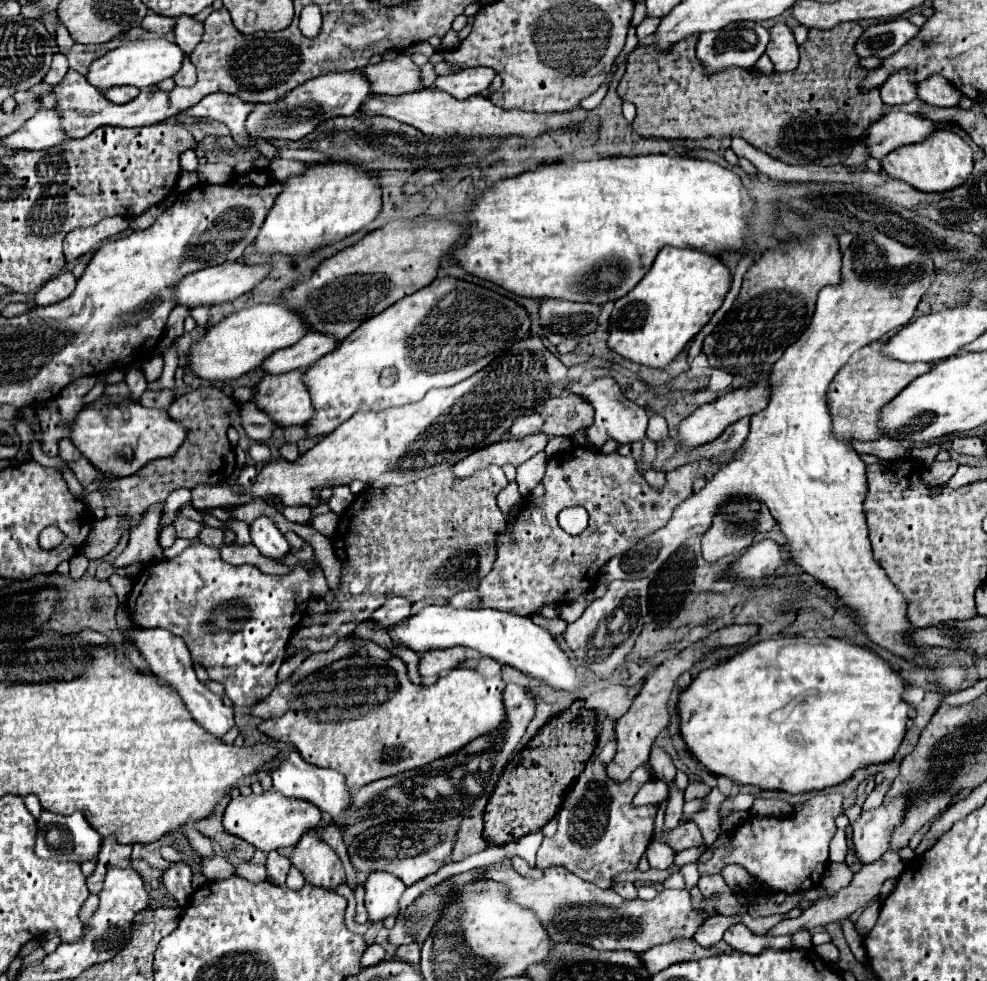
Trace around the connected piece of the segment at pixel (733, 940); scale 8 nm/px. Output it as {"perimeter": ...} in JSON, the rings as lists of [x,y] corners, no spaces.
{"perimeter":[[[732,924],[724,932],[724,942],[730,944],[732,948],[748,954],[760,954],[768,948],[790,948],[792,938],[766,938],[766,936],[756,936],[752,934],[744,924]]]}

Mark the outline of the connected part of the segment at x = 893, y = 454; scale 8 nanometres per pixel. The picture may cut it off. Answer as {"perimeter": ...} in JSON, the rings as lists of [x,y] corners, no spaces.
{"perimeter":[[[880,438],[880,440],[872,440],[872,442],[854,440],[852,444],[854,444],[852,448],[856,452],[874,454],[874,456],[878,456],[882,460],[896,460],[896,458],[906,456],[906,448],[902,446],[900,440],[894,440],[894,438]]]}

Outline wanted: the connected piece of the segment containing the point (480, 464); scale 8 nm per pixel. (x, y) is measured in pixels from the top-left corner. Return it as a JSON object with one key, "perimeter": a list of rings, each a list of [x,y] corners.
{"perimeter":[[[538,432],[534,436],[526,436],[524,440],[502,440],[502,442],[486,446],[484,450],[478,450],[476,454],[470,454],[468,458],[460,460],[452,468],[452,472],[458,478],[466,478],[468,474],[482,470],[488,464],[504,466],[510,462],[514,466],[520,466],[522,462],[530,460],[534,454],[542,452],[546,448],[546,444],[548,444],[548,436],[544,432]]]}

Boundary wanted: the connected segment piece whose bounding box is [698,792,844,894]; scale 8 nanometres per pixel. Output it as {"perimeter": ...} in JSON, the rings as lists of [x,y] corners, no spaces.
{"perimeter":[[[826,792],[826,794],[814,794],[810,796],[802,808],[798,808],[794,814],[776,818],[776,816],[750,816],[742,826],[738,826],[728,838],[716,848],[714,856],[708,862],[698,864],[700,874],[718,874],[726,864],[740,864],[744,866],[752,876],[758,880],[766,882],[772,892],[786,892],[786,894],[796,894],[796,892],[806,892],[814,886],[820,884],[822,874],[828,866],[828,846],[830,840],[834,838],[836,832],[836,816],[840,816],[844,796],[840,792]]]}

